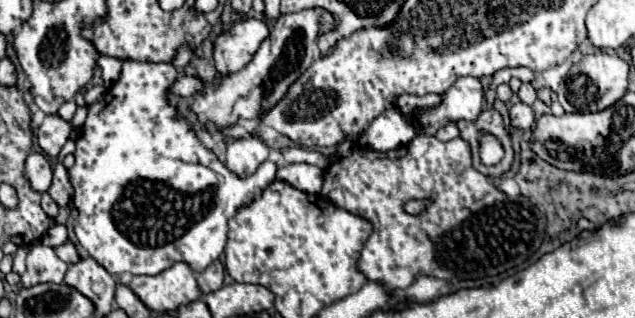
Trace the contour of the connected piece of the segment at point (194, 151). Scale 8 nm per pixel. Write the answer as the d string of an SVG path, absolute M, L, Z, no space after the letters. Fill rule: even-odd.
M124 60L118 82L100 102L88 106L88 118L76 140L76 164L68 170L74 186L74 206L78 210L78 226L74 232L88 254L110 274L130 272L156 276L176 262L186 262L194 272L206 270L224 252L228 220L274 182L276 164L264 162L252 176L238 178L198 144L192 128L184 120L178 120L174 108L168 104L166 90L176 78L178 72L168 62L146 64ZM190 158L200 158L200 162L192 164Z

